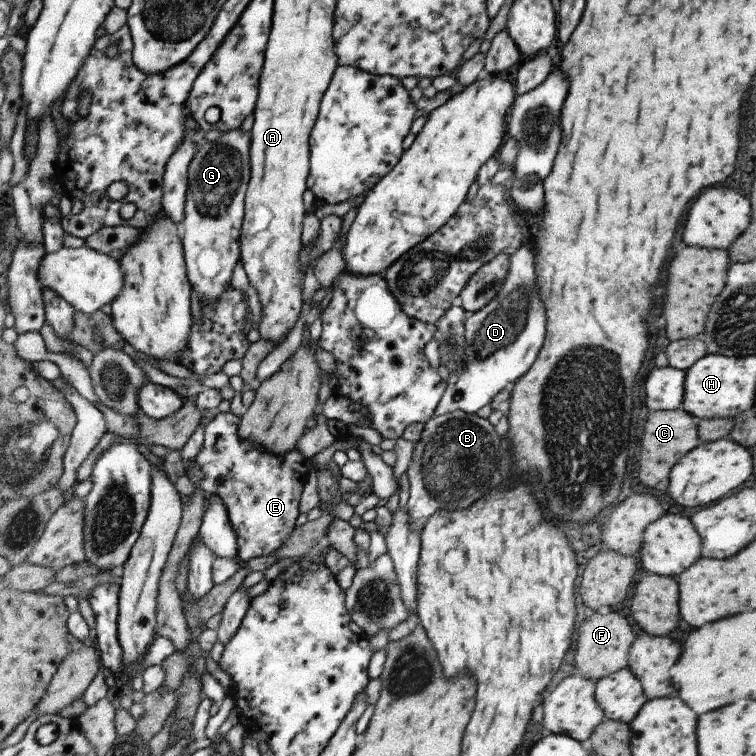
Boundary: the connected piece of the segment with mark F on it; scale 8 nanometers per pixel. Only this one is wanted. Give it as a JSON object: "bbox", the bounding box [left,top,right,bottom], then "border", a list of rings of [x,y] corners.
{"bbox":[573,611,635,681],"border":[[[610,611],[607,614],[593,613],[583,622],[576,637],[576,651],[573,666],[575,673],[581,674],[592,681],[598,681],[607,675],[613,675],[627,664],[627,648],[635,640],[633,630],[627,620]]]}

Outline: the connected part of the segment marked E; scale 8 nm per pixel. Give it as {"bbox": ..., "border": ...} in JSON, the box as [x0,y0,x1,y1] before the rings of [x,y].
{"bbox":[187,412,315,561],"border":[[[230,412],[218,413],[205,425],[205,439],[195,464],[187,470],[187,476],[194,484],[199,483],[207,495],[219,495],[226,504],[230,519],[239,542],[238,558],[241,561],[253,560],[257,556],[275,554],[293,535],[297,528],[297,518],[301,516],[301,492],[307,478],[314,469],[315,462],[308,459],[297,448],[278,455],[268,451],[262,444],[240,437],[242,417]]]}

